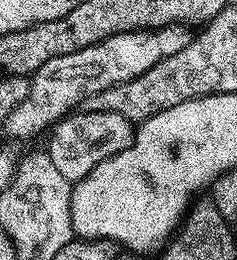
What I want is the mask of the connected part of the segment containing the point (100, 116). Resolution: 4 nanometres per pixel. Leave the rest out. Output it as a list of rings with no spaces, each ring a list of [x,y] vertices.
[[[83,109],[55,123],[45,143],[47,155],[53,160],[54,166],[72,184],[89,176],[89,172],[93,172],[97,164],[109,160],[109,156],[124,150],[133,137],[133,123],[125,116],[112,110]]]

